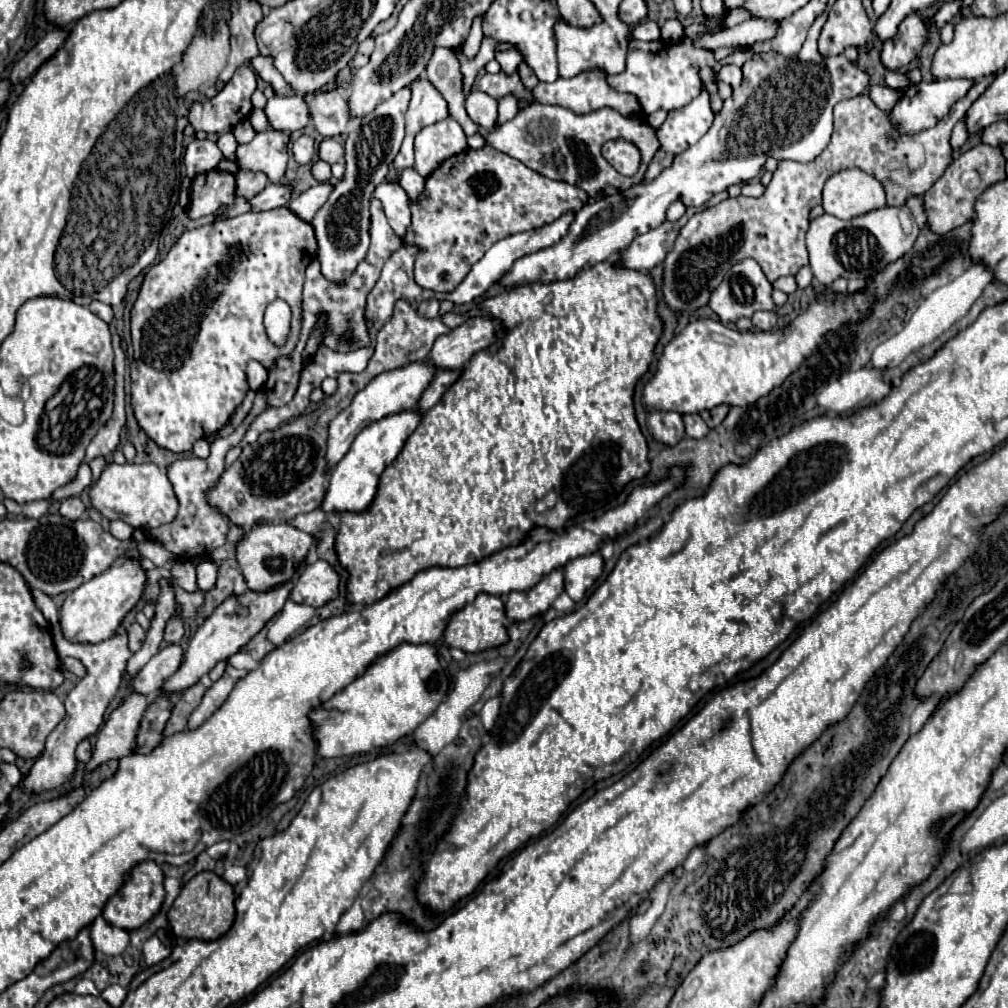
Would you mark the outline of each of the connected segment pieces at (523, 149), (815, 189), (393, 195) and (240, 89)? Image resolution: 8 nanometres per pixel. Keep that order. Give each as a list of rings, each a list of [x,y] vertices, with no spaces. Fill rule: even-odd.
[[[533,102],[519,110],[519,114],[505,122],[493,126],[485,140],[495,148],[511,158],[523,162],[527,168],[553,178],[553,180],[565,180],[567,184],[579,186],[589,196],[589,202],[595,202],[605,196],[613,196],[619,192],[625,192],[627,188],[641,182],[647,166],[649,166],[655,150],[659,148],[659,140],[655,136],[655,130],[645,124],[643,120],[631,120],[613,108],[601,108],[593,110],[589,114],[575,114],[571,110],[565,110],[561,106],[547,106]],[[609,140],[625,140],[633,142],[641,153],[639,172],[635,176],[623,176],[619,174],[601,154],[601,146]]]
[[[997,74],[985,76],[981,80],[977,80],[971,90],[965,94],[965,98],[961,98],[945,118],[941,118],[941,122],[937,122],[933,128],[923,130],[915,136],[905,136],[893,130],[891,122],[889,122],[889,114],[881,112],[865,94],[843,100],[835,106],[835,130],[831,136],[829,146],[813,160],[807,164],[801,162],[793,162],[793,160],[781,160],[777,164],[777,170],[773,172],[773,178],[769,182],[769,186],[765,188],[765,192],[759,198],[747,198],[747,196],[737,196],[737,198],[727,198],[717,206],[711,206],[699,214],[695,214],[693,218],[689,218],[689,222],[679,230],[679,236],[675,240],[673,250],[665,256],[663,260],[663,286],[661,286],[661,294],[663,294],[663,302],[675,310],[675,312],[693,312],[697,308],[703,308],[709,302],[711,292],[721,284],[723,276],[731,270],[733,264],[745,260],[745,258],[753,258],[763,274],[767,276],[769,282],[777,280],[779,276],[795,276],[799,272],[801,266],[805,266],[809,262],[807,256],[807,248],[805,248],[805,232],[807,232],[807,216],[809,210],[817,204],[821,204],[821,190],[823,184],[829,176],[841,172],[841,170],[849,170],[849,168],[861,168],[863,172],[871,174],[873,178],[877,178],[887,194],[887,206],[903,206],[907,202],[907,198],[911,196],[921,196],[925,194],[935,180],[945,172],[945,168],[949,166],[949,162],[953,160],[951,154],[951,146],[949,146],[949,138],[951,138],[951,130],[953,126],[965,116],[967,108],[985,92],[985,88],[993,82]]]
[[[381,182],[381,184],[375,186],[373,196],[381,200],[393,232],[399,238],[403,238],[407,234],[409,224],[411,224],[411,210],[409,210],[409,200],[407,200],[405,190],[399,184]]]
[[[239,66],[225,88],[207,102],[193,102],[189,124],[205,132],[229,132],[237,122],[251,116],[251,94],[257,88],[257,76],[249,66]]]

